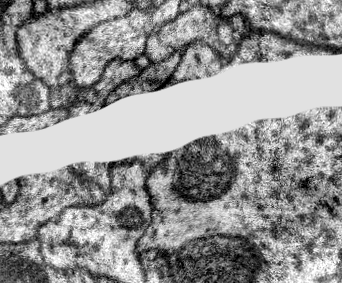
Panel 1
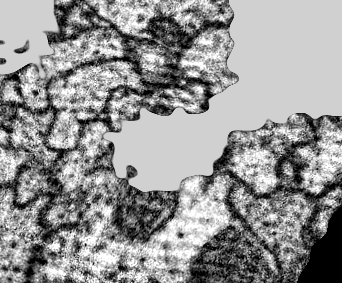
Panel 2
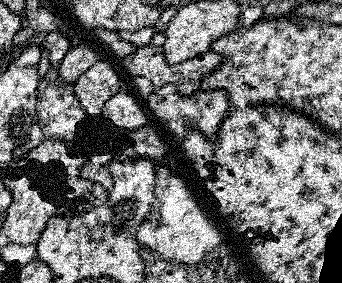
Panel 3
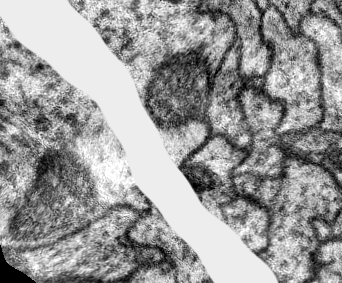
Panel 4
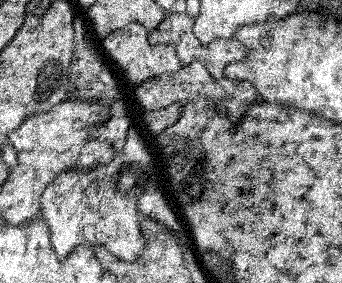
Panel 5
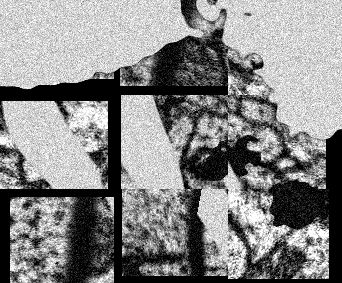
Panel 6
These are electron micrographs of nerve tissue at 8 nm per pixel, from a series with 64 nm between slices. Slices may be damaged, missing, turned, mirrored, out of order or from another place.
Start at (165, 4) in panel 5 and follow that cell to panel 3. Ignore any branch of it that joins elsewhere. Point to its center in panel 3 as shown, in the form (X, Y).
(141, 38)

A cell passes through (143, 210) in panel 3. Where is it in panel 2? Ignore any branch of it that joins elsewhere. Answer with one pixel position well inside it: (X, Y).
(253, 145)

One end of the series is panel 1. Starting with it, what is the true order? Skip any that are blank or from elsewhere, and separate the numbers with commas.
1, 6, 4, 2, 5, 3

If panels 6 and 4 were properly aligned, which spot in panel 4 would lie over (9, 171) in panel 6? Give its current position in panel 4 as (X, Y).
(121, 220)

